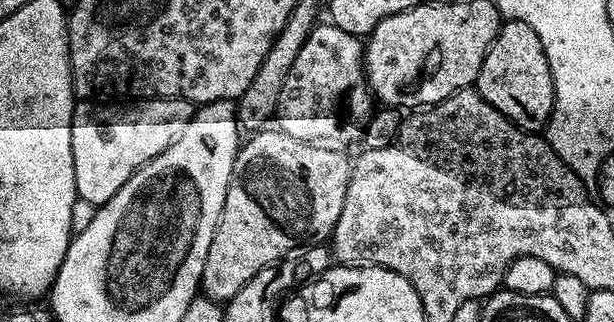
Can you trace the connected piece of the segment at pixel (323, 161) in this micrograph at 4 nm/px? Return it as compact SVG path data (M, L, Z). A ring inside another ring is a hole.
M269 128L254 132L250 136L253 138L250 141L248 138L237 150L231 183L227 187L227 199L203 263L201 285L221 285L220 300L225 303L257 272L286 260L296 245L309 247L332 238L335 223L339 223L339 215L343 211L343 199L347 199L347 183L353 170L353 161L345 154L348 152L321 143L300 141L281 132L280 128Z

